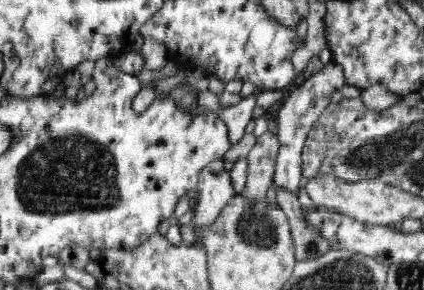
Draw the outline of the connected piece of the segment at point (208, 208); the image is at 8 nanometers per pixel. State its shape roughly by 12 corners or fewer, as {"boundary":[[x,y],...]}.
{"boundary":[[226,160],[200,172],[193,204],[195,224],[214,216],[237,196]]}

